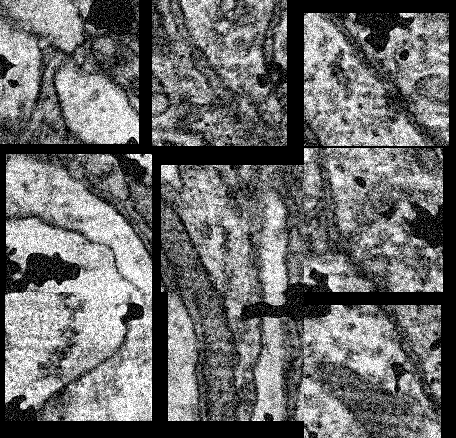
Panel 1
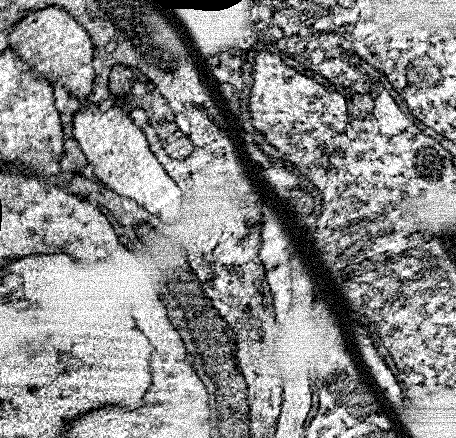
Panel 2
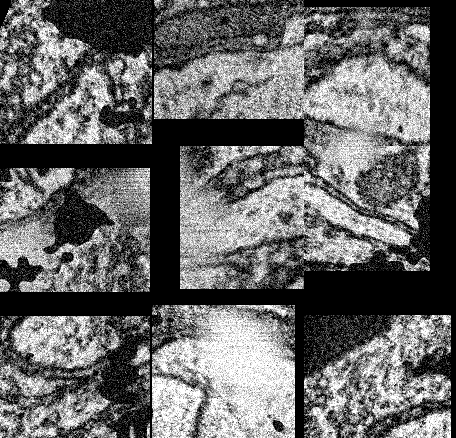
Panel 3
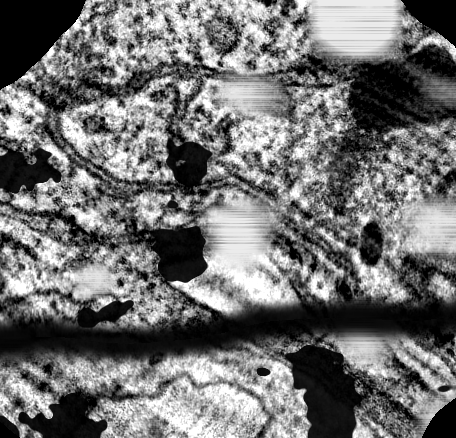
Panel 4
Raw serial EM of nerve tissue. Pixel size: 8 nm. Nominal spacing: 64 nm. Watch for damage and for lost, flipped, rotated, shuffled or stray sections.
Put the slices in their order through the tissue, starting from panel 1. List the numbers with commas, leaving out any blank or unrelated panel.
1, 2, 3, 4

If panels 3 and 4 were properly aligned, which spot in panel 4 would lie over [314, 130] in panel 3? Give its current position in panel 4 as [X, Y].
[189, 307]

